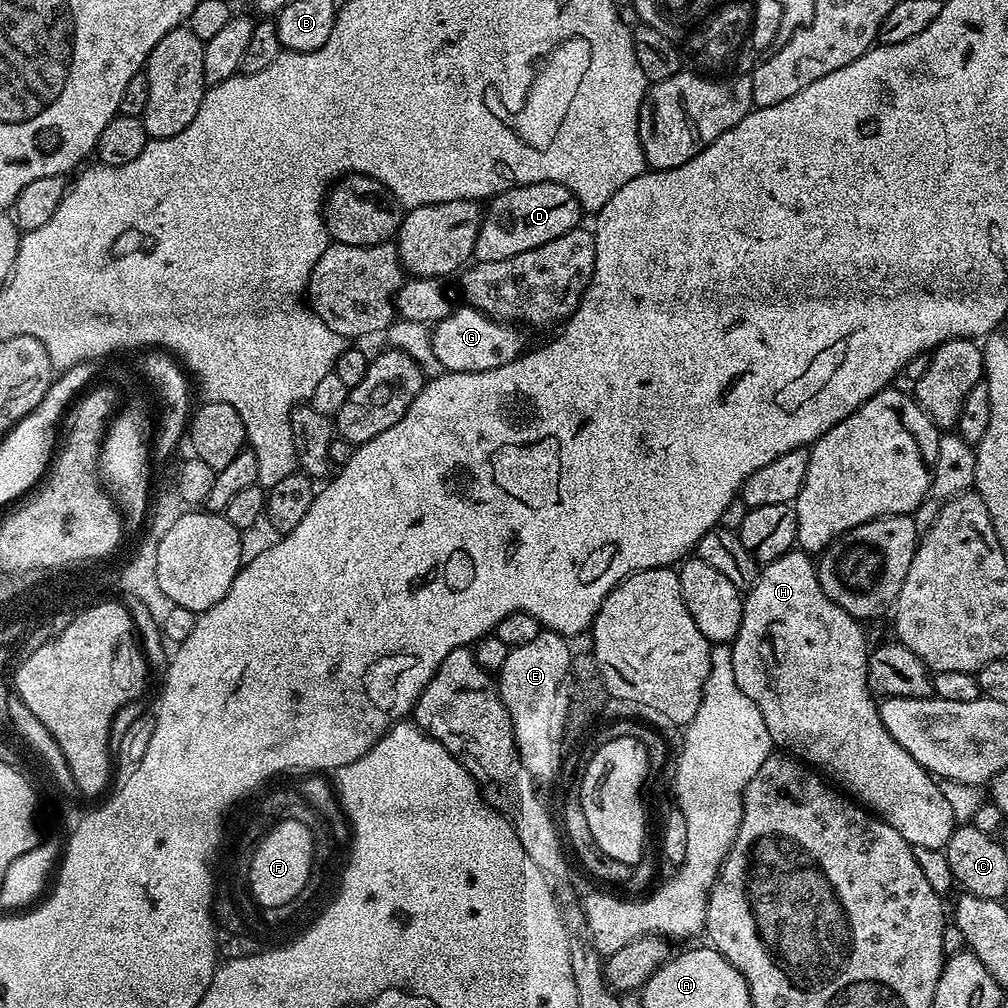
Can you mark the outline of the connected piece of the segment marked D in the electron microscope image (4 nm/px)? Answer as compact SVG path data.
M538 182L497 192L483 209L472 255L479 262L502 262L502 258L526 254L526 250L534 250L538 246L546 246L546 242L554 242L554 238L562 238L562 234L581 223L580 216L582 209L578 198L574 198L566 186L558 186L556 182Z

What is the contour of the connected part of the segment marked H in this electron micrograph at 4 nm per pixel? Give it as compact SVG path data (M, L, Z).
M793 550L782 554L782 558L759 569L756 584L747 589L744 596L742 626L730 644L734 682L738 682L742 694L760 708L762 722L766 722L766 730L770 730L777 749L787 750L805 765L819 770L867 811L894 826L913 849L926 846L943 850L958 826L957 820L932 773L914 762L914 758L890 738L880 717L877 697L872 697L874 688L868 682L870 643L860 628L863 628L861 621L824 593L809 553Z

